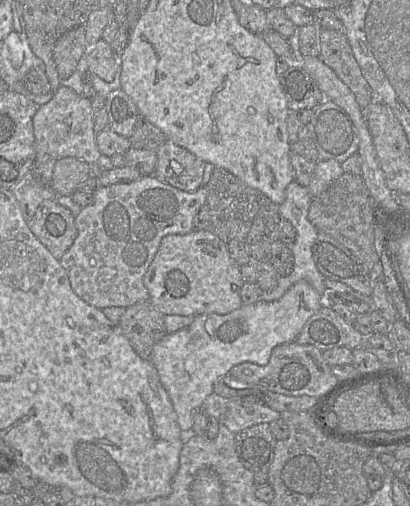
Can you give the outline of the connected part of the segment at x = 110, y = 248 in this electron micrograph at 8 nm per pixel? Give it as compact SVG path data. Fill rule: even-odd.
M153 175L131 183L98 187L93 193L93 204L83 207L76 216L76 239L60 259L73 291L101 310L148 300L144 275L161 240L170 234L185 235L195 230L194 218L206 201L206 187L185 192Z

